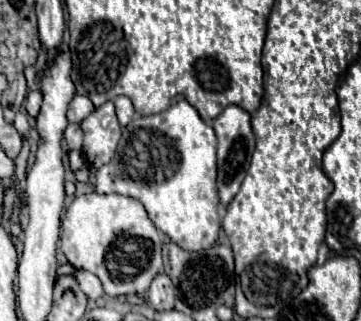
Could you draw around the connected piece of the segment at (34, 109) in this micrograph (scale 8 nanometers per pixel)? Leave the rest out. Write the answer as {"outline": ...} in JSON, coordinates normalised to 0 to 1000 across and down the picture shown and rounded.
{"outline":[[[80,283],[75,308],[69,308],[69,340],[86,364],[97,364],[108,352],[108,327],[114,327],[114,290],[108,283]]]}

